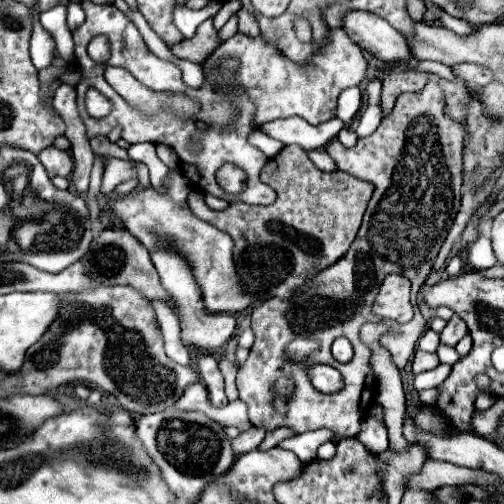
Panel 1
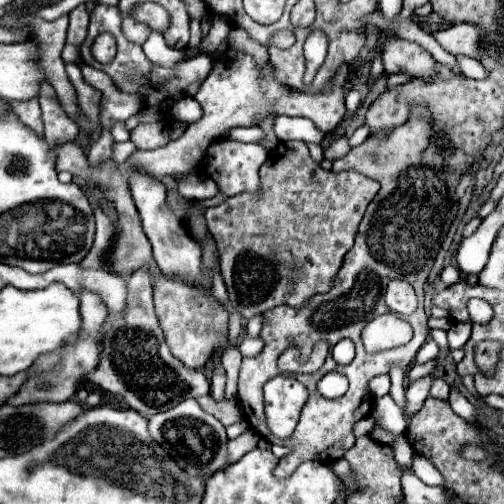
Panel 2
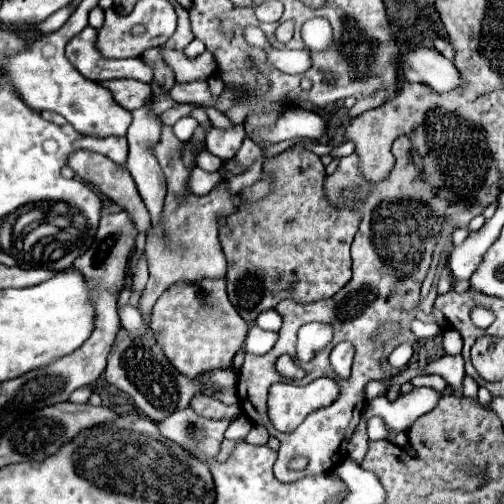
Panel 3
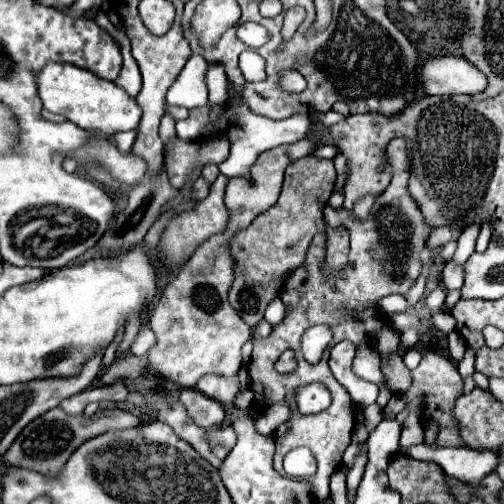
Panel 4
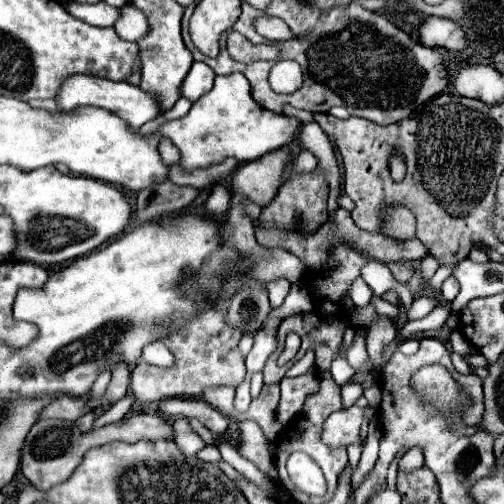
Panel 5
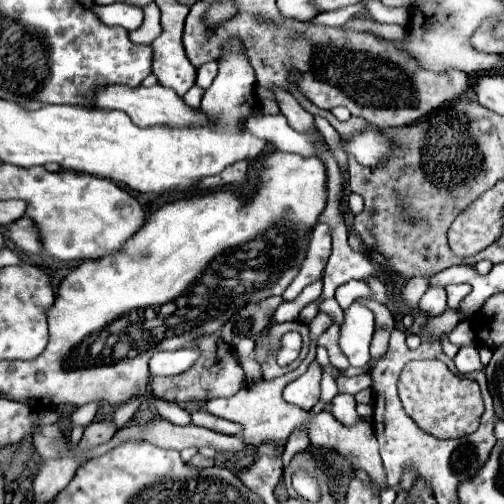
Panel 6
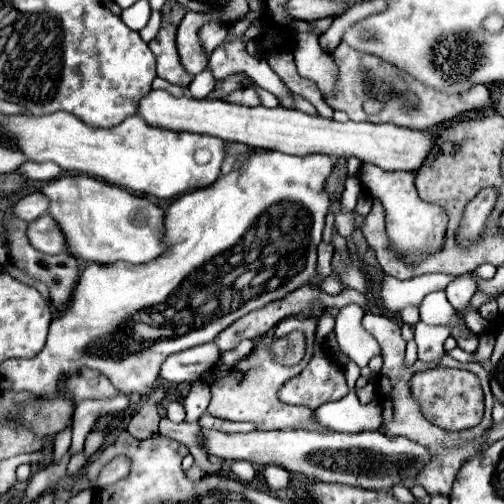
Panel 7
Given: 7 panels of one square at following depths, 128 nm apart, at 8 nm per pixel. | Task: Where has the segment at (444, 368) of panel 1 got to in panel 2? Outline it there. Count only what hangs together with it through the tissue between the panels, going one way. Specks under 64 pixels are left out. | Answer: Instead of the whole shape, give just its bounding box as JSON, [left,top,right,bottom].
[406,374,434,414]

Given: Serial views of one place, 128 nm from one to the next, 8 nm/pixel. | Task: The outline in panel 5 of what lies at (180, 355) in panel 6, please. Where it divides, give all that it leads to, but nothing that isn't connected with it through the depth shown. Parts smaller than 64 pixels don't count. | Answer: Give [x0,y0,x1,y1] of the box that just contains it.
[142,340,174,366]

